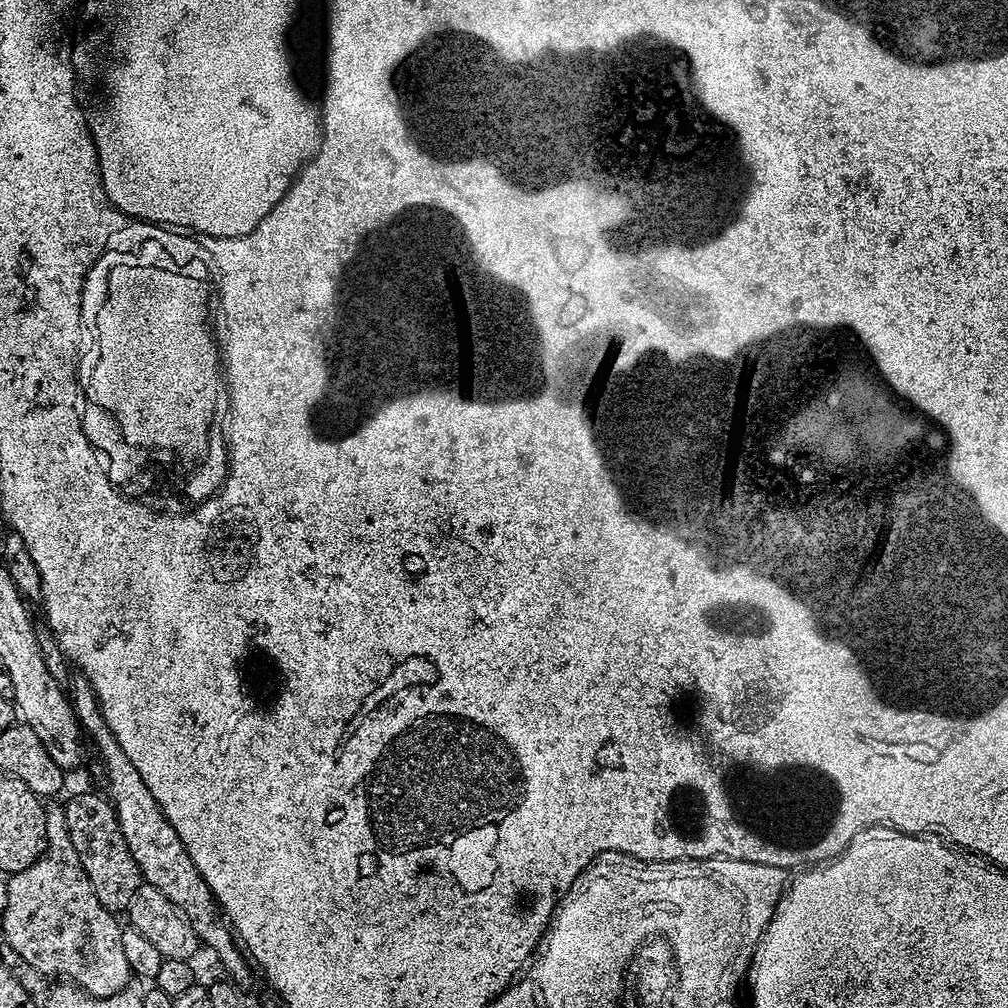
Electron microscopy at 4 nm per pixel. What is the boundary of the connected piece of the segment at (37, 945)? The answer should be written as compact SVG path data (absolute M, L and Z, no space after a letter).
M49 807L46 811L46 834L48 838L48 847L40 859L35 860L30 867L21 872L13 872L8 876L8 893L6 894L6 910L2 914L4 920L4 940L33 968L36 972L41 972L44 976L60 976L65 981L71 982L76 987L81 988L84 992L89 992L92 996L113 996L129 987L130 971L127 966L125 951L122 950L122 924L116 920L113 913L98 902L98 894L94 894L94 886L90 886L90 878L86 878L86 870L82 870L82 862L78 862L78 854L74 851L74 842L70 842L70 830L66 830L66 818L64 817L63 807Z

